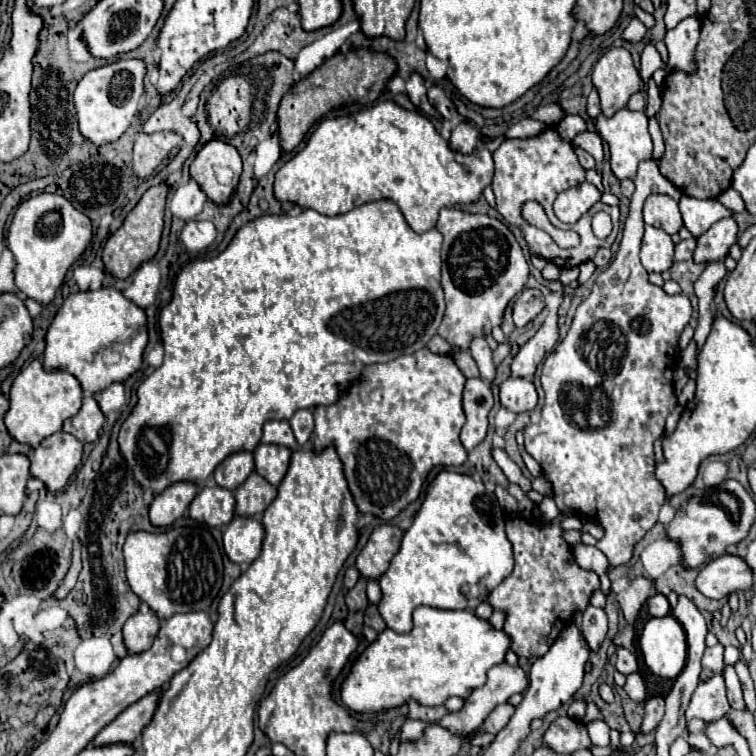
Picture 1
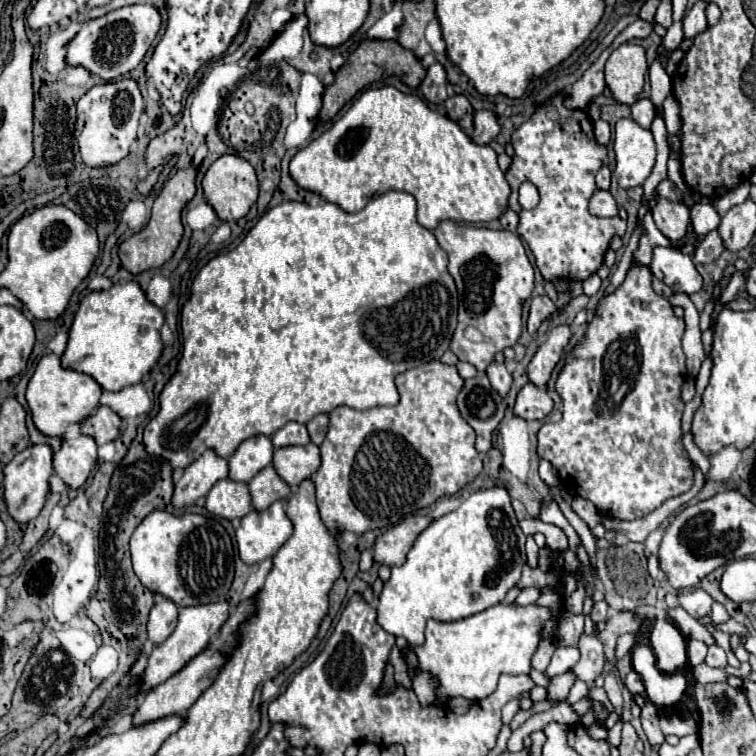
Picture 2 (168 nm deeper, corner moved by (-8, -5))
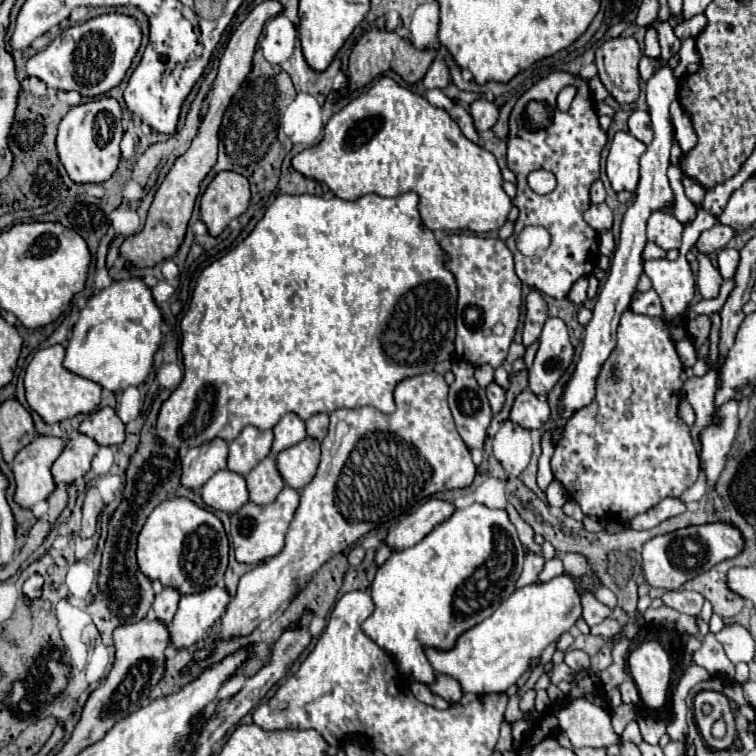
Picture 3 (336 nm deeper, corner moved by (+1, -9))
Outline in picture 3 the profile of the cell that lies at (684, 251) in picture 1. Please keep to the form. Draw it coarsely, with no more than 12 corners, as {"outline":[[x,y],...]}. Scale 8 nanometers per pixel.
{"outline":[[716,222],[704,230],[696,248],[710,254],[726,248],[736,230]]}

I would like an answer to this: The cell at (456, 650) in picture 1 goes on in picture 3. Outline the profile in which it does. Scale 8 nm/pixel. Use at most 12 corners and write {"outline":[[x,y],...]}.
{"outline":[[600,580],[518,588],[446,654],[464,692],[506,692],[582,616]]}

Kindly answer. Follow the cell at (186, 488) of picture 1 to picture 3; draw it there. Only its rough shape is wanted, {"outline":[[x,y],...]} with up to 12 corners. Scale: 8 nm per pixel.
{"outline":[[222,438],[190,448],[182,460],[182,484],[202,488],[226,468]]}

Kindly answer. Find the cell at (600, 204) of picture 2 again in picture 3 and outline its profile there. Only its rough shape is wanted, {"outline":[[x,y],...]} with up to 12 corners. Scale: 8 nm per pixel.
{"outline":[[592,204],[584,220],[596,230],[612,228],[612,210]]}

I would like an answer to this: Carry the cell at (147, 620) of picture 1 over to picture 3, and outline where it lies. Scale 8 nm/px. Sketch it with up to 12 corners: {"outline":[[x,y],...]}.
{"outline":[[166,586],[152,606],[170,624],[180,602],[178,588]]}

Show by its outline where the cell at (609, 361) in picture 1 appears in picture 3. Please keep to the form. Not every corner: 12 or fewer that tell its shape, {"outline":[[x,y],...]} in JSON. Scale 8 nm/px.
{"outline":[[622,314],[552,474],[630,522],[698,478],[662,318]]}

